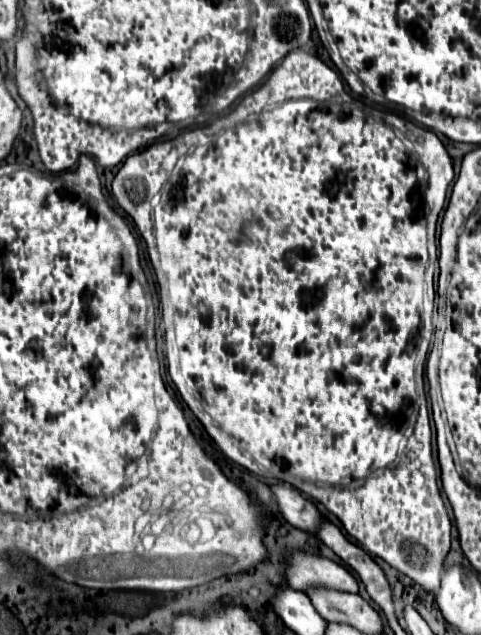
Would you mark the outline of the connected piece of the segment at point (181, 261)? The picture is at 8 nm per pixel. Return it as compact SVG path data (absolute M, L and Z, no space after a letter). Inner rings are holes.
M298 49L290 53L290 57L286 57L286 61L274 69L274 73L270 73L264 85L248 93L230 115L216 117L208 127L190 129L174 139L156 141L146 149L132 153L112 181L112 195L130 215L140 237L146 241L148 255L154 265L157 285L160 287L170 377L186 405L200 419L214 443L222 449L223 455L262 480L264 477L276 477L296 487L308 498L322 503L340 519L348 535L354 537L370 555L384 559L402 575L418 583L426 593L436 593L442 579L442 565L450 551L452 521L446 513L438 487L436 465L432 461L430 416L422 385L424 366L435 332L432 317L436 294L434 270L438 260L436 226L439 214L444 209L447 189L455 174L448 152L434 131L428 131L377 106L373 117L368 117L362 105L346 92L336 70L318 57ZM252 113L256 113L260 121L266 119L266 127L262 125L262 129L252 129L248 121Z

